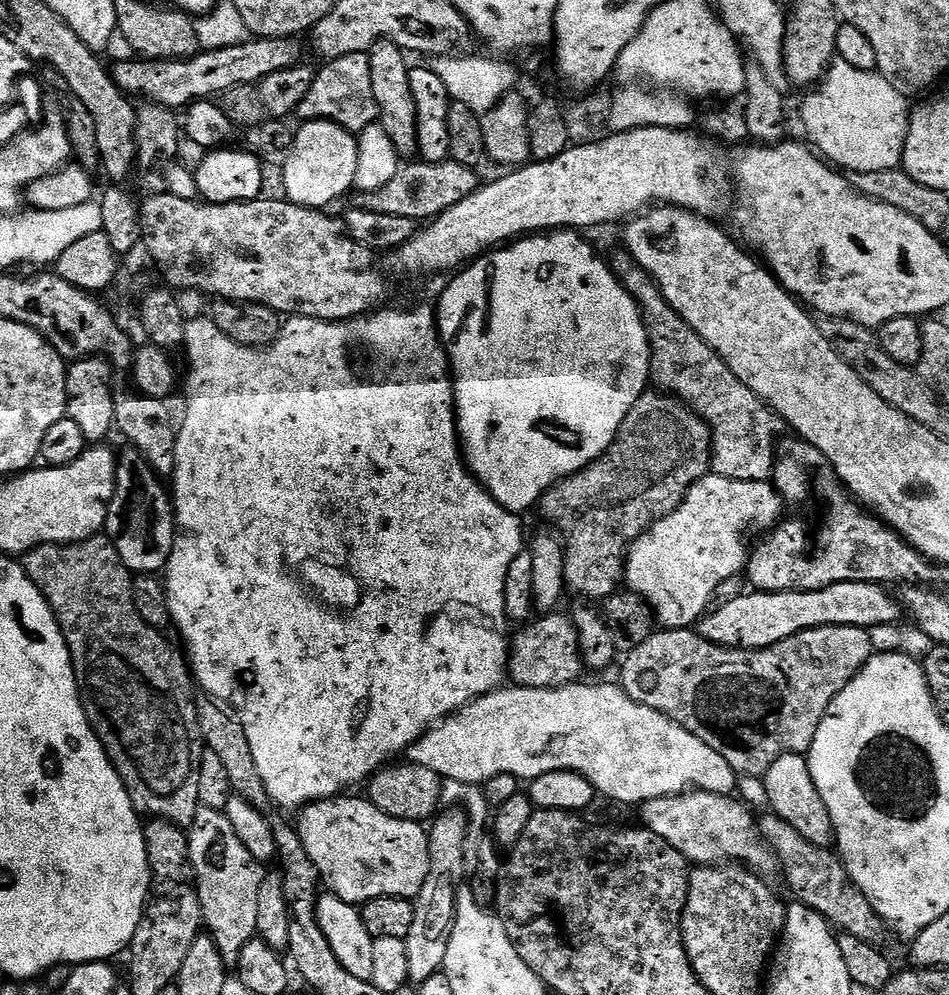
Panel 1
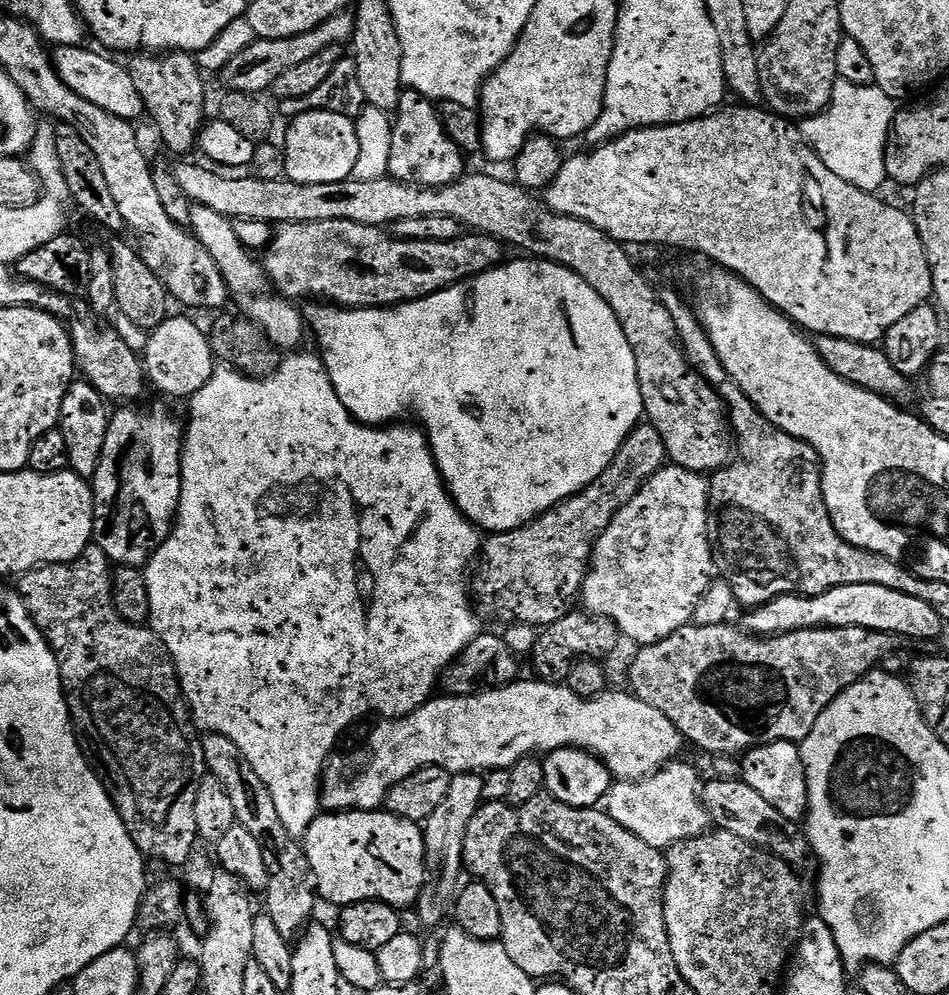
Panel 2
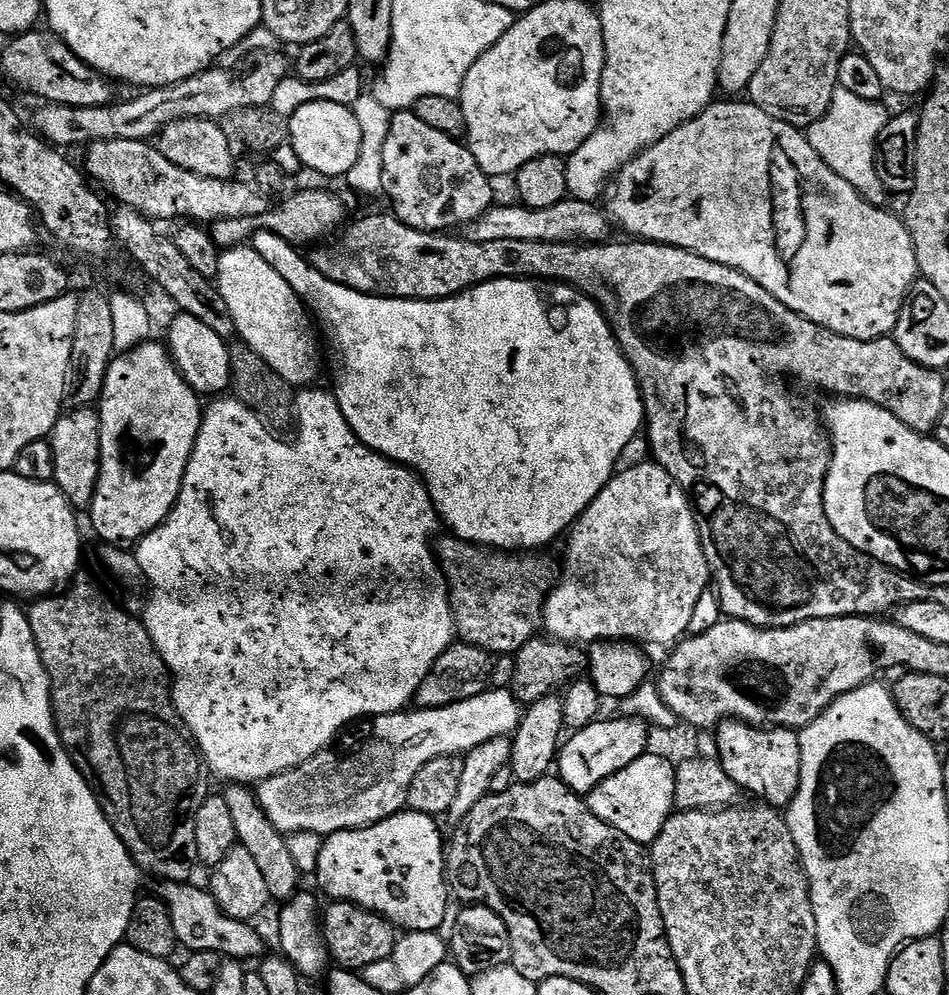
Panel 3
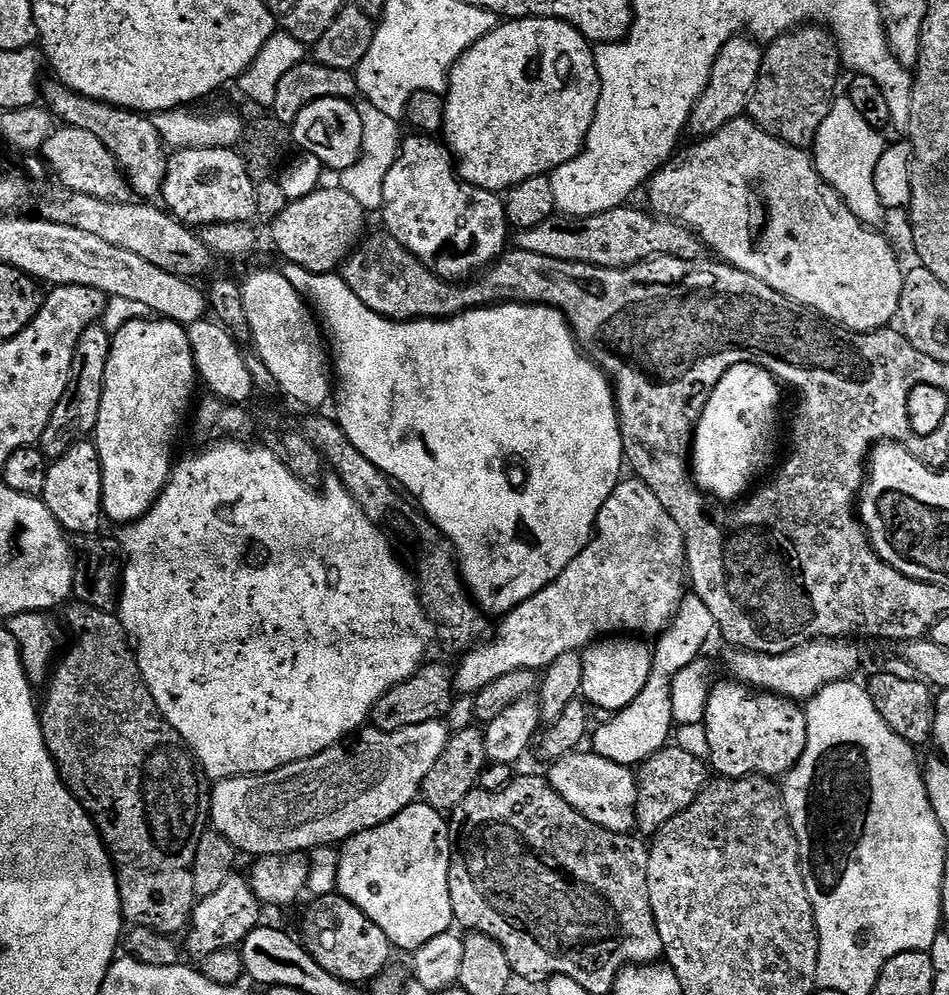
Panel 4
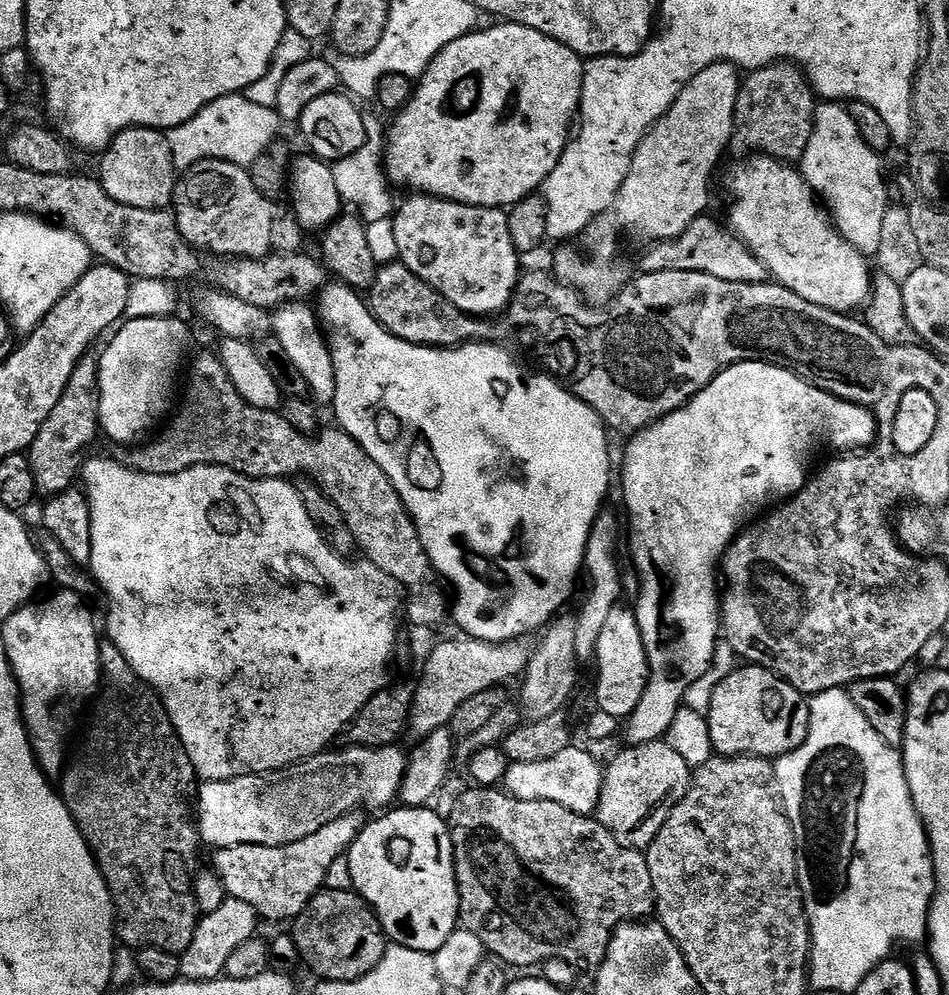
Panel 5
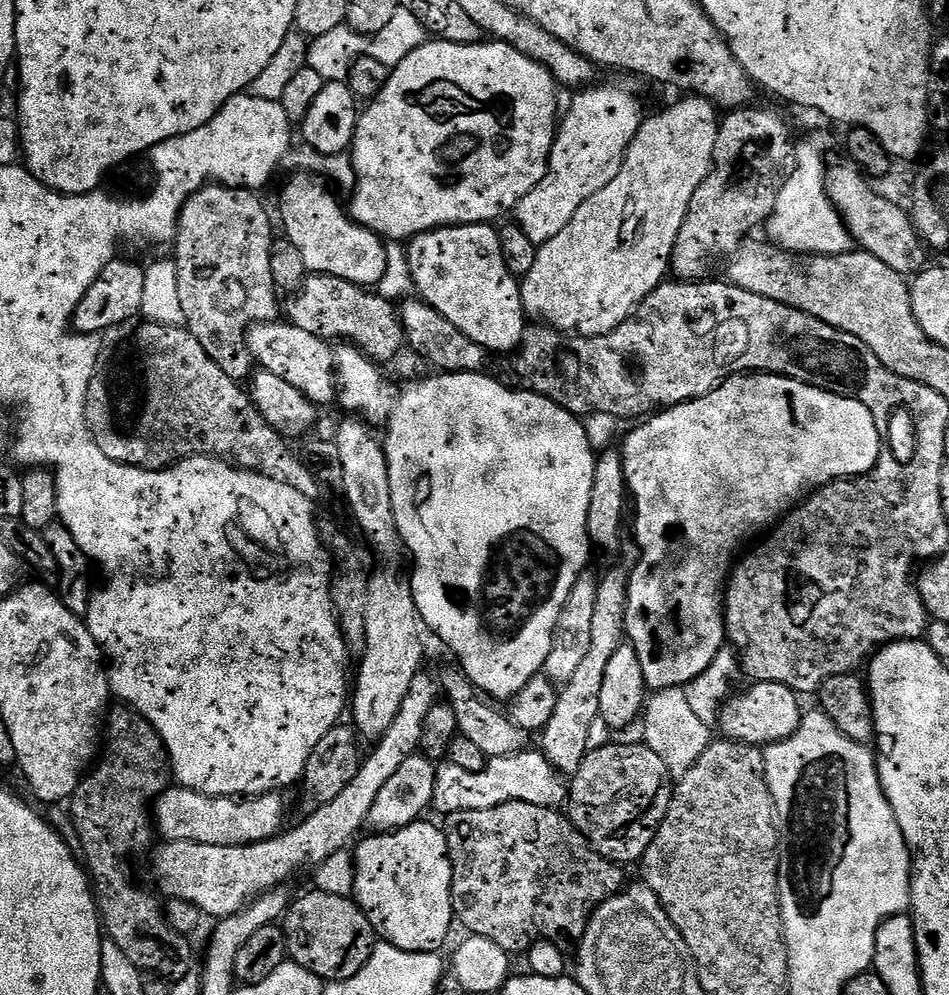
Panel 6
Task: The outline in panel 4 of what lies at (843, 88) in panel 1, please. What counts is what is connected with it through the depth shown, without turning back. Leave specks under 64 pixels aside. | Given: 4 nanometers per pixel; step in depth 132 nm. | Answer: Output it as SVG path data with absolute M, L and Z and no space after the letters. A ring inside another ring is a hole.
M847 98L833 103L816 135L814 159L820 176L844 199L844 204L869 228L879 229L886 216L882 198L874 190L874 170L886 147L885 133L872 128Z

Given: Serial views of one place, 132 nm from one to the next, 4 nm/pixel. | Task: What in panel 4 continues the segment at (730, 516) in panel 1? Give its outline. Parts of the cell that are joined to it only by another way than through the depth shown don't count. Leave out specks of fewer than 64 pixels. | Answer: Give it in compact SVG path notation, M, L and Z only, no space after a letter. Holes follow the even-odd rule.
M621 479L610 498L606 498L596 519L594 532L582 554L578 554L578 558L574 558L574 562L570 562L570 566L566 566L566 570L562 570L562 574L558 574L550 586L534 594L534 598L526 598L526 602L519 604L511 614L499 621L500 633L497 636L495 633L480 647L459 657L460 665L454 668L454 688L457 693L480 692L490 686L490 682L498 682L502 674L514 674L514 670L536 672L546 669L554 658L580 652L593 642L613 634L639 634L644 638L656 638L672 625L685 591L683 588L686 588L688 559L682 530L678 530L678 522L666 514L666 506L654 498L654 490L650 490L650 486L641 480Z

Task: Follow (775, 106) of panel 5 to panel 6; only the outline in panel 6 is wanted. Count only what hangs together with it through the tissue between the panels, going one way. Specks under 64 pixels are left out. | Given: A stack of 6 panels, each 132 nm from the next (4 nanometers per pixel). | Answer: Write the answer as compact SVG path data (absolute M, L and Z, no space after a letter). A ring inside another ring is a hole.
M745 106L729 111L727 115L720 121L720 134L718 142L714 148L714 158L712 159L712 172L706 178L706 182L702 182L702 186L698 188L694 194L694 198L690 204L690 210L686 216L686 222L683 223L682 230L678 236L678 242L674 246L674 254L672 255L672 263L670 265L673 273L677 272L679 279L684 282L699 282L709 275L708 272L720 259L731 258L736 255L740 245L753 235L752 232L756 227L758 229L767 221L768 217L774 210L775 202L778 199L779 191L786 185L787 180L796 168L796 145L797 141L792 140L792 128L784 121L784 116L776 108L752 108L753 106Z

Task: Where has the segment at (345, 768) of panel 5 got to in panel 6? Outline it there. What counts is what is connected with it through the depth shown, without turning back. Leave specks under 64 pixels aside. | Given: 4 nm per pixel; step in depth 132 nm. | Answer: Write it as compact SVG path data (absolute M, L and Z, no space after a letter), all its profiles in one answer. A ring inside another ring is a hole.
M169 786L154 801L154 824L165 841L189 840L206 846L257 844L277 835L285 827L282 797L280 792L247 798L207 796L189 788Z

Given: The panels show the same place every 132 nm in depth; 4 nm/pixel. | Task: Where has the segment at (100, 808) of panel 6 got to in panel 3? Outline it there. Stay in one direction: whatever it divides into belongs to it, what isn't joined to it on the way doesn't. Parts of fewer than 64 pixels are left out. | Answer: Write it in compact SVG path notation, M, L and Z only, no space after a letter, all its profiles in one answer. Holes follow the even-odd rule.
M73 583L67 590L61 590L50 596L41 596L33 603L36 604L33 608L27 609L30 630L34 634L34 642L40 651L44 668L48 671L48 681L52 684L52 713L56 719L56 729L65 750L100 800L102 810L114 826L118 838L122 838L122 842L130 850L141 873L148 875L149 872L152 876L165 876L163 879L168 882L187 881L191 877L188 875L191 874L192 867L197 867L198 864L198 841L194 838L194 822L206 795L202 757L190 739L190 733L184 726L183 718L178 714L176 704L172 701L168 667L164 665L164 660L160 657L160 652L154 646L143 623L133 613L121 607L117 601L116 605L102 589L95 588L92 584L80 583Z

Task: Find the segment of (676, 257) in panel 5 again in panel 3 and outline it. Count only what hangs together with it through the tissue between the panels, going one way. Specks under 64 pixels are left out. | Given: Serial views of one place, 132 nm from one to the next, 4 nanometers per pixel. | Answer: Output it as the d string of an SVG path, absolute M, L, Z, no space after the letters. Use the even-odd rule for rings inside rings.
M565 198L558 206L546 210L525 208L519 202L493 206L483 212L477 220L463 225L463 239L470 242L562 242L570 244L598 244L609 239L608 224L610 217L603 207L586 200Z

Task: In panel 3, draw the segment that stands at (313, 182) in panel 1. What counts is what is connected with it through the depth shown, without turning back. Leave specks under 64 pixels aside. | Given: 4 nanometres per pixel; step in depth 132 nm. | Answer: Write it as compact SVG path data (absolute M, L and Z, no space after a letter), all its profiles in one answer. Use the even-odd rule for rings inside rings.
M310 102L302 106L288 120L288 138L305 169L313 168L320 176L347 177L350 166L358 162L358 150L362 150L362 129L351 108L338 106L338 102Z

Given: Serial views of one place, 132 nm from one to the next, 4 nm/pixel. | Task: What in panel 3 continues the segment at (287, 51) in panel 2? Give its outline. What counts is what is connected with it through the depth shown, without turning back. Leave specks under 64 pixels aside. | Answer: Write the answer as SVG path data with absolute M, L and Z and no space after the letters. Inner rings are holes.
M249 51L248 57L233 68L213 66L189 80L183 80L171 88L149 88L136 94L133 100L113 102L102 108L75 108L65 104L45 103L44 108L36 112L35 131L40 139L47 140L53 148L68 150L71 144L87 146L93 140L147 140L159 137L161 130L175 120L215 120L223 121L223 116L235 117L250 107L266 107L271 105L274 89L290 75L290 60L283 56L283 51L256 52Z

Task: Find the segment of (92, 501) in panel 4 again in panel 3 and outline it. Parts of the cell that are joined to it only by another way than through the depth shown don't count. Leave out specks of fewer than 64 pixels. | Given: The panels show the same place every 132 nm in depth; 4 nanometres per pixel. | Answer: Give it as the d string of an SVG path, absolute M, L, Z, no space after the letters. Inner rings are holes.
M95 407L73 408L61 415L50 437L54 450L54 483L77 510L88 510L100 477L100 414Z

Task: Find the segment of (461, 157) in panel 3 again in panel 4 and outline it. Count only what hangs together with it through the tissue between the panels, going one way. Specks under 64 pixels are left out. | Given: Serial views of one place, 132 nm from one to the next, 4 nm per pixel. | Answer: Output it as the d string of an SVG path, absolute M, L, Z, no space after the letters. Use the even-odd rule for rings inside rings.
M428 134L411 135L403 137L398 158L394 166L390 166L390 174L386 174L386 186L382 186L382 215L388 227L385 228L387 235L410 250L412 256L416 256L441 280L463 282L483 272L506 251L504 243L507 240L509 243L510 225L503 199L485 188L464 183L439 139Z

